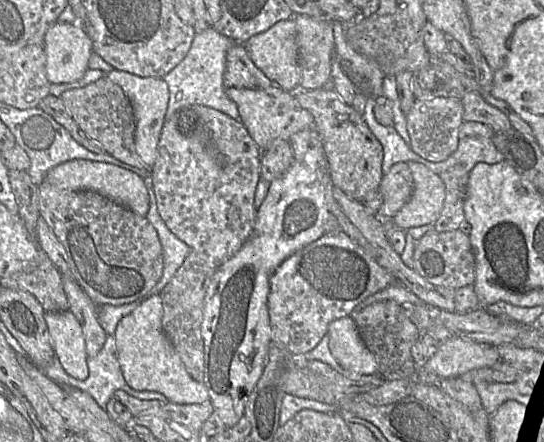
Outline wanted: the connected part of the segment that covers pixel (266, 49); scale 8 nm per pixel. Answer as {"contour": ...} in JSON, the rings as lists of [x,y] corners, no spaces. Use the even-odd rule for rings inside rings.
{"contour":[[[294,18],[280,20],[268,30],[252,36],[245,44],[254,64],[282,89],[293,92],[300,88],[301,67],[298,61],[297,31]]]}

